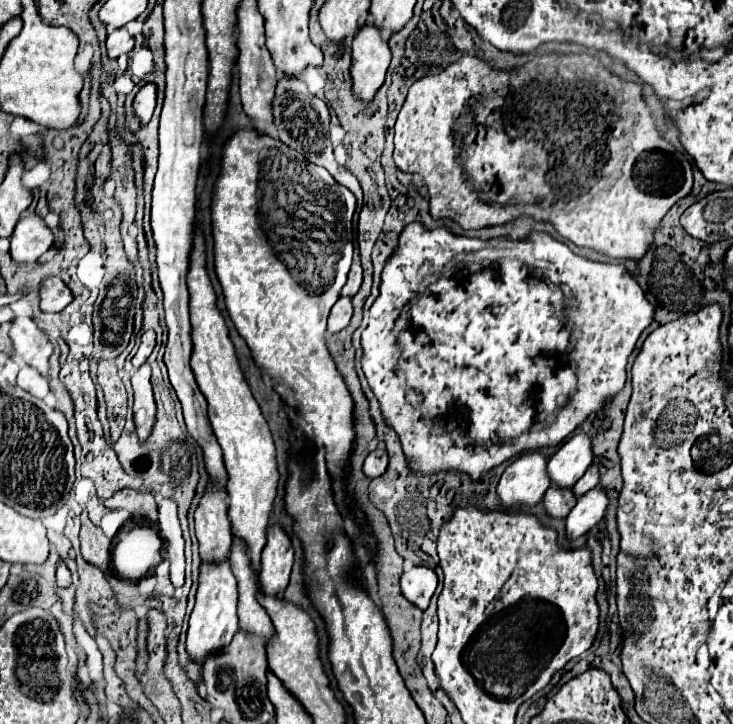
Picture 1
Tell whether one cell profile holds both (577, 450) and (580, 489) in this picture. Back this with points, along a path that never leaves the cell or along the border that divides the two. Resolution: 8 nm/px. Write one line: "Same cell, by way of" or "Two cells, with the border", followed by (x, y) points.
Two cells, with the border (572, 489), (575, 486), (575, 483), (577, 483), (577, 481), (579, 481), (579, 479), (583, 477), (583, 475), (587, 472), (587, 469), (593, 463)

